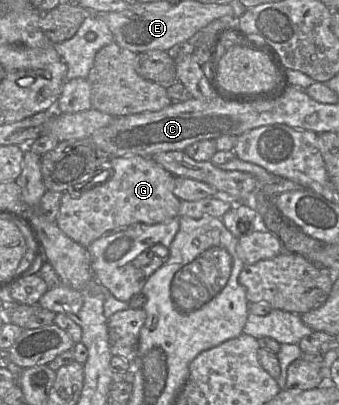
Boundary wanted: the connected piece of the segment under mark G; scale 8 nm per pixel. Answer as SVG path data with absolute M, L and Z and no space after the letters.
M139 155L110 157L109 165L113 169L113 176L107 183L97 186L79 197L62 193L61 205L55 222L72 240L87 248L94 240L135 224L158 224L180 216L181 200L173 193L175 176L150 157Z

